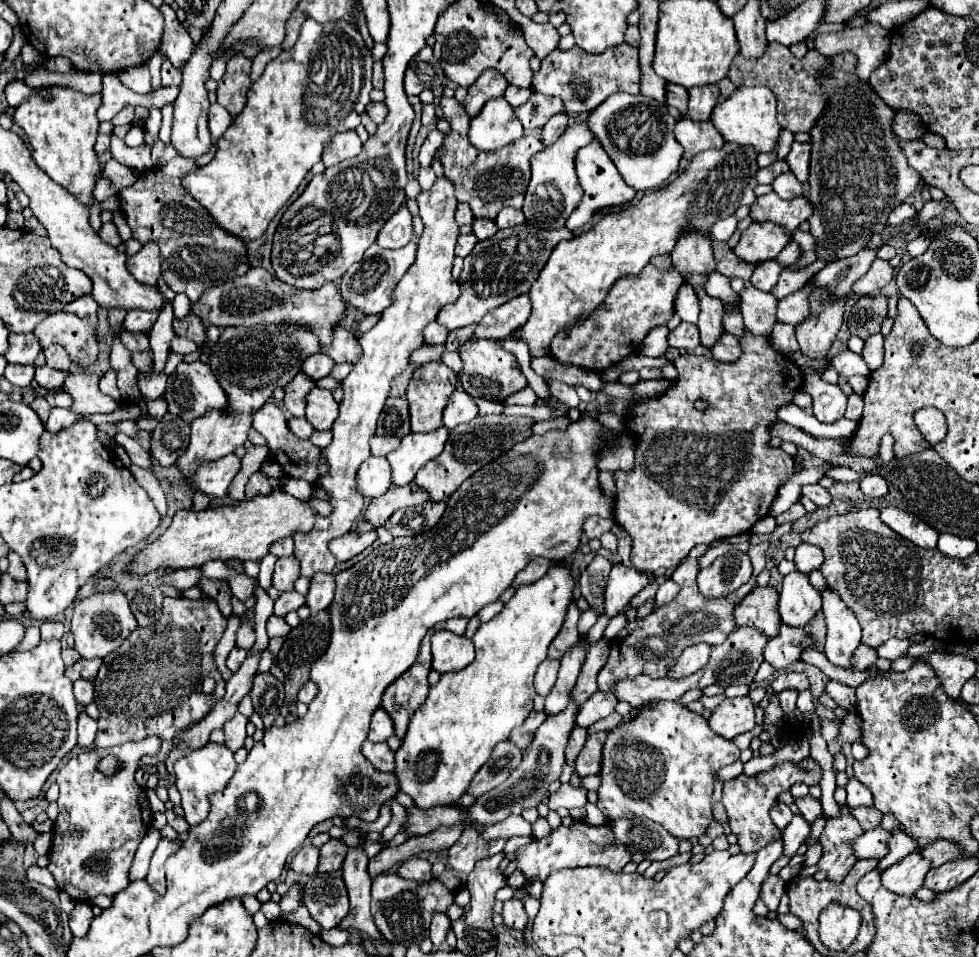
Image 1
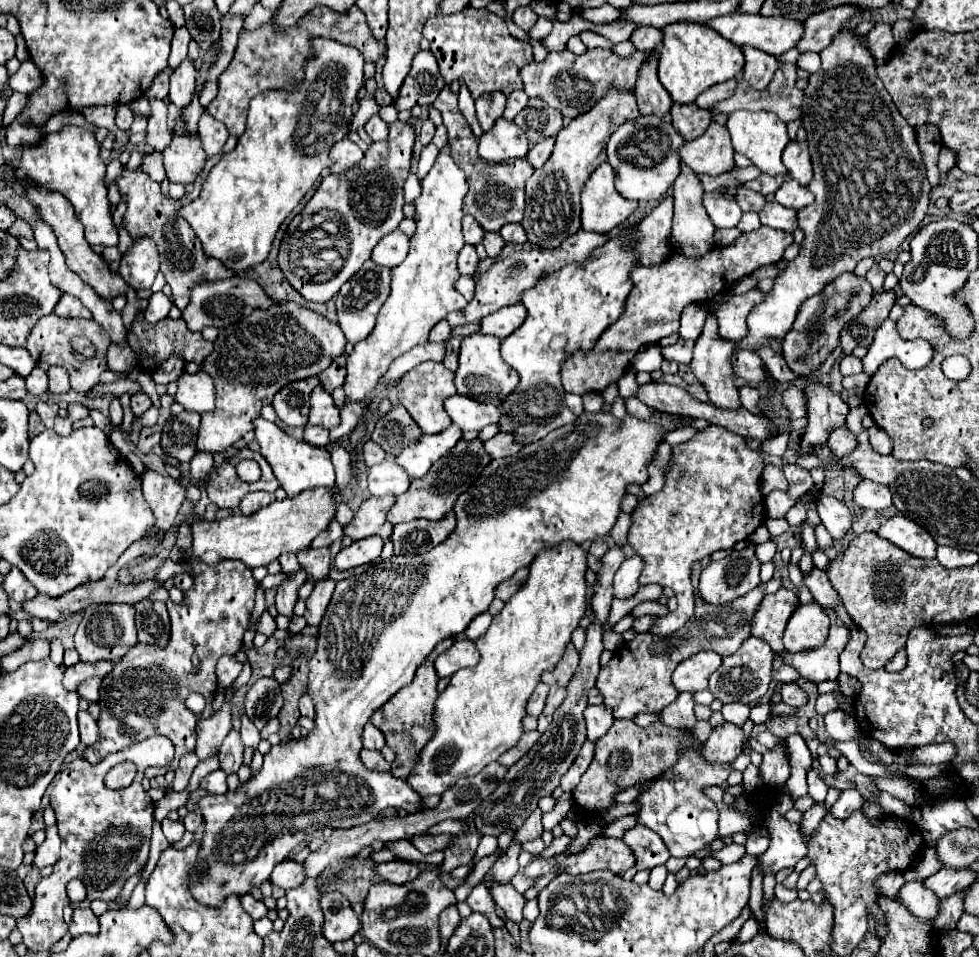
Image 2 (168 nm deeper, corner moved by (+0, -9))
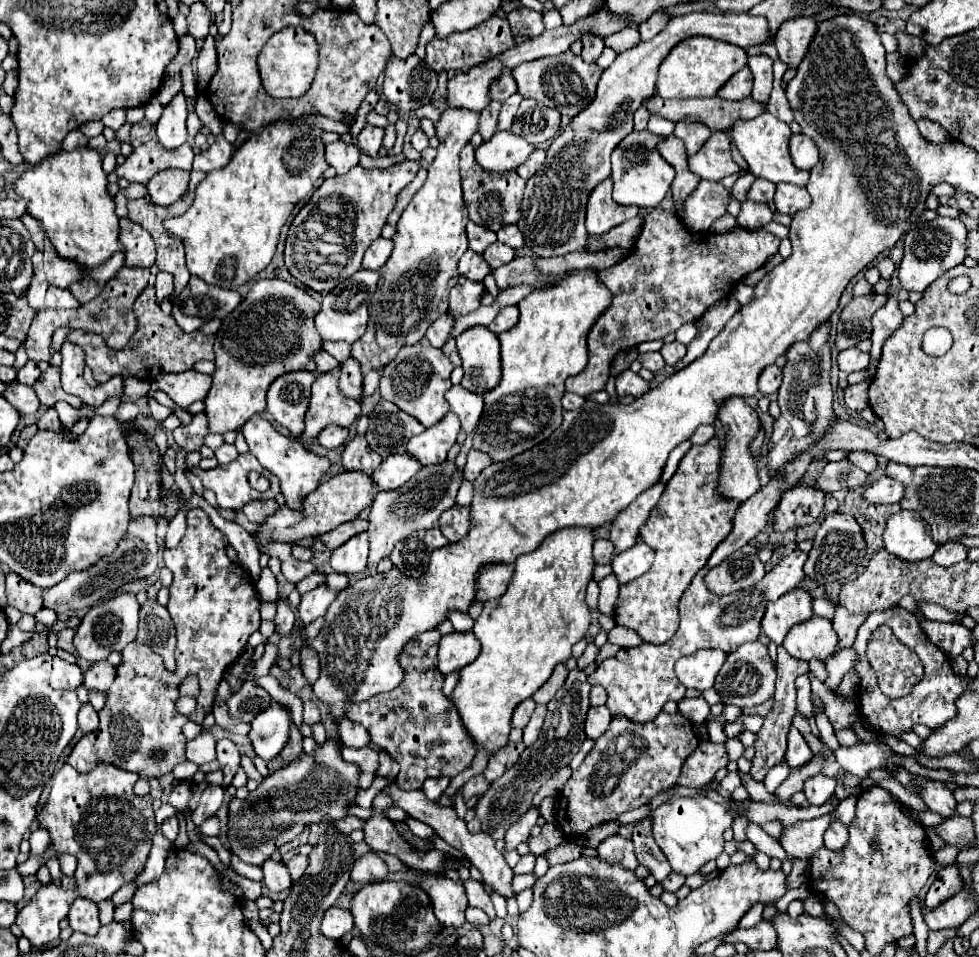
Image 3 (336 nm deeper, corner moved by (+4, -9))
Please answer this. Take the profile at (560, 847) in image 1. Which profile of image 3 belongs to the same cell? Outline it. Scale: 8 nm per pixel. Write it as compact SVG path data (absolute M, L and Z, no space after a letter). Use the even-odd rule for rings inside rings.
M612 835L598 845L598 857L608 863L622 863L628 869L638 867L638 859L634 855L634 845L630 839L620 835Z

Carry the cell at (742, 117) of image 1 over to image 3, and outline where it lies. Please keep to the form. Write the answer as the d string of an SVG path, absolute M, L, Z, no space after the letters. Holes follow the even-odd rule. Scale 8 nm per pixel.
M758 115L756 119L748 119L748 121L738 121L732 127L732 139L740 151L740 155L746 159L746 163L750 165L750 171L756 177L768 179L772 183L792 183L792 185L800 185L804 187L808 183L810 173L808 171L800 171L798 167L794 167L790 151L788 151L788 141L790 141L790 127L776 119L774 115Z

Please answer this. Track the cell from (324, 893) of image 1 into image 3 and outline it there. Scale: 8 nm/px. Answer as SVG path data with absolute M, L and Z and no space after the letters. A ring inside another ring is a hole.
M330 907L330 909L324 913L320 931L322 931L324 937L338 941L342 935L346 935L348 931L352 931L352 927L354 927L354 919L352 919L352 913L350 913L348 909Z

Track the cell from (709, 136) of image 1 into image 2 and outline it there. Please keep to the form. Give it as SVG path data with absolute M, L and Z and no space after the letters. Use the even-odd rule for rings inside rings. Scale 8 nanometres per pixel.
M712 123L704 135L694 141L686 141L678 155L694 173L720 175L734 167L734 149L730 135L722 125Z

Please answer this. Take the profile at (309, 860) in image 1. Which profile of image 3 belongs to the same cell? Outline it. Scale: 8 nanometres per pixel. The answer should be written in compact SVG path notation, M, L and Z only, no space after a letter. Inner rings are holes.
M268 859L268 861L264 861L262 871L264 871L264 883L270 891L288 891L292 887L288 869L282 863Z

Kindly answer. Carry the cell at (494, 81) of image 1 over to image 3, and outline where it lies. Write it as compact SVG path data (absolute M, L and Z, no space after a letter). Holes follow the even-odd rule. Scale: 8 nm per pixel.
M490 101L486 105L486 109L482 109L480 113L480 121L478 121L478 131L482 135L484 141L488 141L494 133L496 133L496 119L498 119L498 113L500 113L500 103L498 101Z

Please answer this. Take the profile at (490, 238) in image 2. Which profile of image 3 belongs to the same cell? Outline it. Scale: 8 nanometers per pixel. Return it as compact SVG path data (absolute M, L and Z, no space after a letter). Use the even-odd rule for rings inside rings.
M492 243L484 251L484 259L492 269L498 269L498 267L510 263L514 257L516 257L516 251L512 247L508 247L508 245L502 245L502 243Z

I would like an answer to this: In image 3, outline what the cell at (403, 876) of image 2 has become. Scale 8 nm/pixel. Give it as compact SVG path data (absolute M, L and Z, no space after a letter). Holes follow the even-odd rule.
M366 853L362 855L360 859L356 859L352 871L350 871L350 879L354 883L380 883L388 877L388 869L386 869L386 863L374 855L374 853Z

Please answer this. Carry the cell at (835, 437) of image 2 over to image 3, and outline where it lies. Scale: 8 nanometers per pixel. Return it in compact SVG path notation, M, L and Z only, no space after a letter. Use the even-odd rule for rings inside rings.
M852 451L852 453L848 455L848 459L850 459L854 465L858 465L862 471L866 471L866 473L876 471L876 467L878 467L878 461L876 461L876 455L874 455L874 453Z

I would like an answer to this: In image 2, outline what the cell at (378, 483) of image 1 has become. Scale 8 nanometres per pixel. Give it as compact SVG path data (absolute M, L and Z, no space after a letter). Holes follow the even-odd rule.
M392 459L368 469L368 489L374 497L402 495L410 487L410 477Z

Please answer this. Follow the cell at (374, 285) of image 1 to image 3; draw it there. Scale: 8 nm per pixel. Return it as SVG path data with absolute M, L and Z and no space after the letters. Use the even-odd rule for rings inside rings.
M360 269L356 275L348 277L342 283L338 283L324 297L322 309L318 311L318 315L314 319L320 337L330 339L330 341L346 341L346 343L358 341L364 335L366 325L368 325L368 307L366 307L366 303L370 301L372 293L376 291L376 283L378 283L378 273L376 271L366 271L366 269Z

